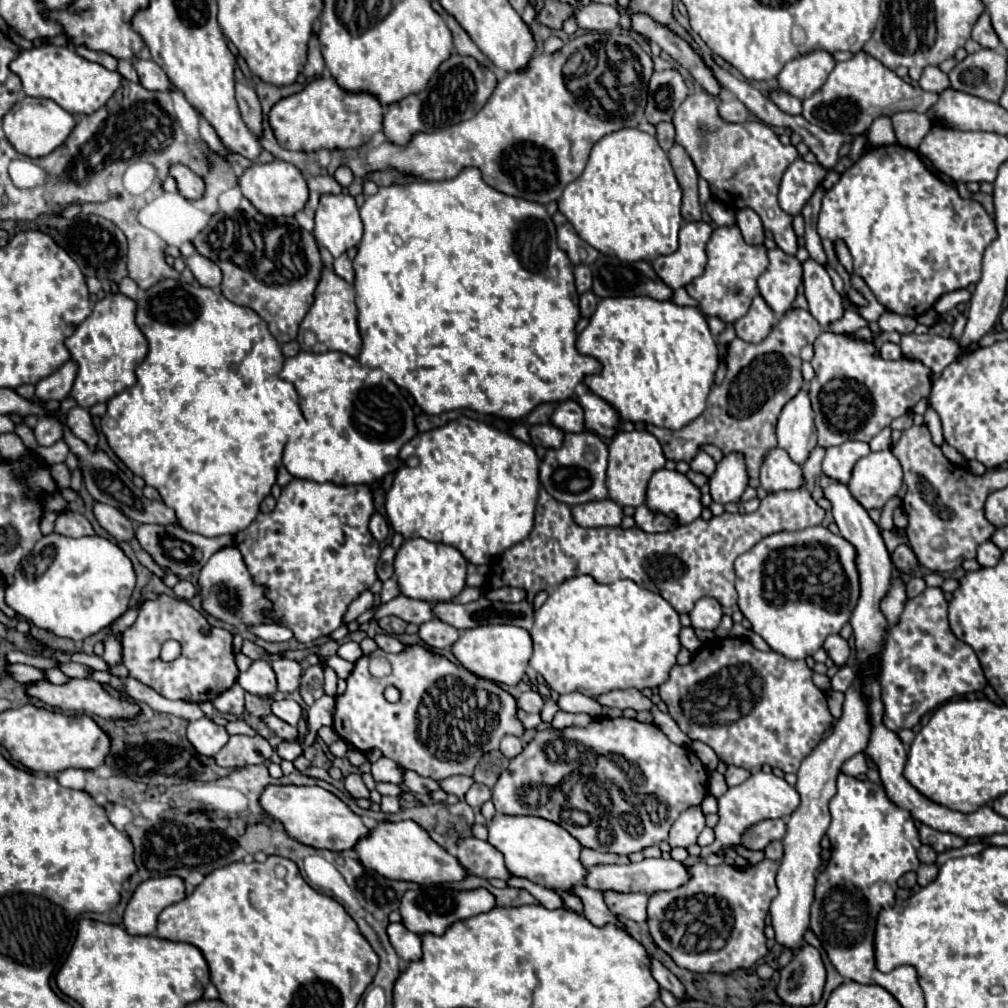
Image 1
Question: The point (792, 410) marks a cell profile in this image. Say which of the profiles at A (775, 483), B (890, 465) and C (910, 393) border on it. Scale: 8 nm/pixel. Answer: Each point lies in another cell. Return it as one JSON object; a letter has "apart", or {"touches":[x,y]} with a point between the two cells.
{"A":{"touches":[789,455]},"B":"apart","C":{"touches":[814,415]}}

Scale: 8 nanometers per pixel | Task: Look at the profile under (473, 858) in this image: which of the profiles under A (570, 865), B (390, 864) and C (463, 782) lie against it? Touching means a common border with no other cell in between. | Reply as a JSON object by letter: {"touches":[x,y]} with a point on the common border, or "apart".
{"A":{"touches":[502,856]},"B":{"touches":[461,864]},"C":"apart"}

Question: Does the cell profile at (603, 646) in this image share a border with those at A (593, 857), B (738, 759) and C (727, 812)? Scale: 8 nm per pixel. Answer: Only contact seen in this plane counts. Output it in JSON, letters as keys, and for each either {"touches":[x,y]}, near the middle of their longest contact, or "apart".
{"A":"apart","B":{"touches":[668,675]},"C":"apart"}

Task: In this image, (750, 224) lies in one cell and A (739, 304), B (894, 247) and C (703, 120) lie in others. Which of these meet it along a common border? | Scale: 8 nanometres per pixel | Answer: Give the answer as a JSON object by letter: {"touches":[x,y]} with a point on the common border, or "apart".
{"A":{"touches":[744,238]},"B":"apart","C":{"touches":[755,212]}}

